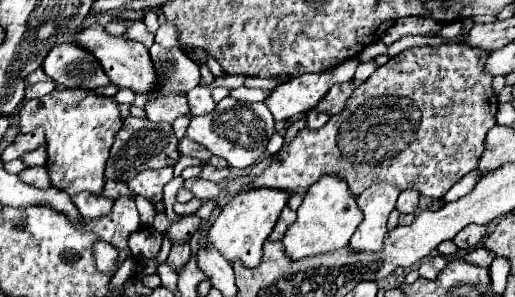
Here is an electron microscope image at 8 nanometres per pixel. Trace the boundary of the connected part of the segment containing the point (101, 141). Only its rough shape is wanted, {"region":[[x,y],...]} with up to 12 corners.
{"region":[[56,87],[24,103],[46,131],[46,171],[68,195],[102,193],[118,103]]}

